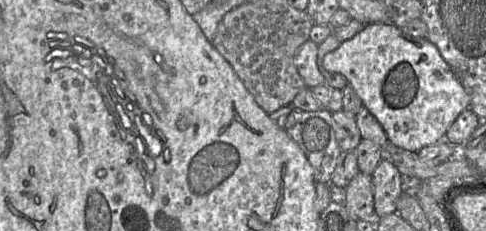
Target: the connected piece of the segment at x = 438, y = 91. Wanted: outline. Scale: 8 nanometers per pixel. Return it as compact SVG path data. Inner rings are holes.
M391 22L365 24L351 39L323 58L326 70L343 74L366 107L382 125L387 139L397 147L418 152L445 139L451 124L465 109L470 98L454 71L441 56L438 48L426 38L408 35Z

